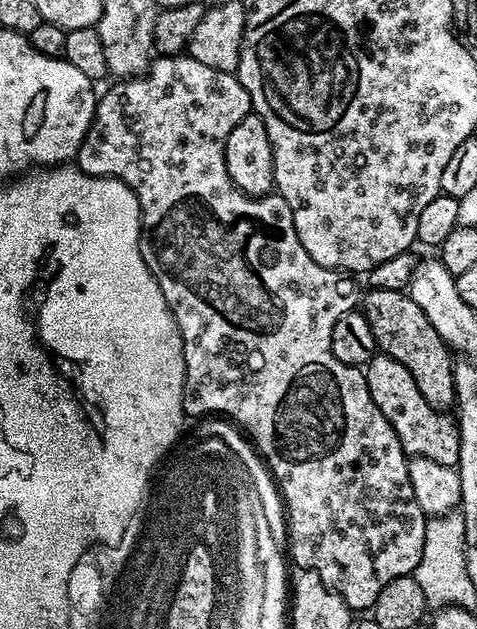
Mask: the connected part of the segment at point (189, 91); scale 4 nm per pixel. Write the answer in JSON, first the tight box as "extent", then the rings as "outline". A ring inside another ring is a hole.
{"extent":[76,54,427,610],"outline":[[[161,54],[155,55],[150,60],[148,67],[141,74],[131,76],[129,78],[119,79],[114,82],[114,85],[107,90],[106,93],[101,93],[98,96],[98,105],[94,108],[94,117],[88,126],[88,134],[84,138],[84,142],[80,146],[76,157],[76,167],[84,174],[89,176],[114,176],[118,180],[123,180],[129,188],[133,188],[138,193],[138,201],[140,202],[140,210],[142,211],[142,237],[138,240],[140,242],[140,250],[144,262],[148,266],[148,270],[156,278],[156,282],[160,286],[160,290],[164,294],[164,298],[170,307],[170,313],[174,315],[174,321],[178,327],[178,332],[182,335],[182,354],[184,356],[184,364],[187,366],[187,376],[189,383],[186,387],[186,408],[190,408],[190,412],[202,412],[206,409],[226,409],[237,415],[244,421],[244,425],[250,425],[250,431],[254,432],[255,439],[253,443],[258,445],[261,457],[265,461],[266,467],[273,476],[273,483],[277,485],[281,493],[282,502],[285,509],[285,518],[288,521],[288,551],[289,559],[295,560],[299,565],[297,566],[302,570],[309,570],[320,574],[320,578],[324,582],[324,586],[328,586],[331,590],[338,595],[339,598],[352,610],[358,608],[366,608],[366,610],[373,609],[376,598],[380,594],[380,590],[384,590],[384,586],[388,586],[388,582],[392,582],[392,578],[400,578],[401,576],[408,576],[413,573],[417,564],[421,562],[421,552],[424,550],[425,544],[425,526],[427,516],[420,510],[420,506],[416,502],[416,498],[412,494],[412,482],[408,478],[408,457],[402,448],[400,438],[396,434],[396,430],[388,422],[388,418],[384,418],[384,414],[376,406],[376,402],[372,402],[372,394],[368,390],[368,382],[366,381],[366,373],[361,367],[353,364],[345,364],[340,362],[340,358],[336,358],[332,354],[332,326],[336,326],[336,322],[344,314],[355,311],[356,305],[360,300],[360,291],[354,285],[355,277],[353,275],[339,272],[333,268],[325,268],[320,266],[308,254],[308,250],[304,250],[304,246],[300,242],[300,238],[296,234],[296,226],[292,222],[292,210],[288,210],[288,202],[284,202],[284,198],[277,194],[269,194],[264,196],[249,196],[246,195],[234,184],[232,178],[229,177],[228,166],[225,165],[225,142],[229,134],[231,134],[234,127],[248,114],[252,112],[250,107],[250,95],[248,90],[244,90],[244,86],[239,82],[237,75],[232,72],[225,72],[224,70],[212,70],[212,66],[204,66],[204,62],[196,62],[196,58],[192,58],[188,54],[179,54],[176,56],[163,56]]]}

